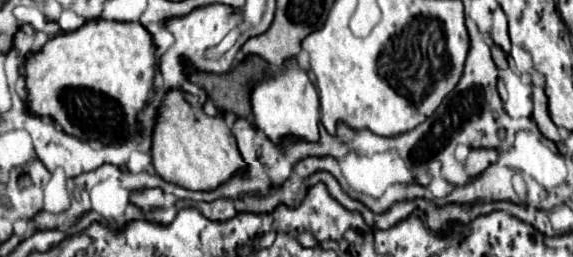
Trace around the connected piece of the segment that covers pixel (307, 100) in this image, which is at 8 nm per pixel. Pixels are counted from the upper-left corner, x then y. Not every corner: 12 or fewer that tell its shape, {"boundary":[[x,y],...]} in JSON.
{"boundary":[[297,60],[251,94],[277,146],[319,140],[319,94]]}

